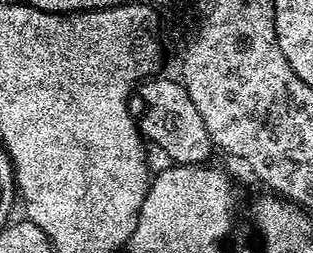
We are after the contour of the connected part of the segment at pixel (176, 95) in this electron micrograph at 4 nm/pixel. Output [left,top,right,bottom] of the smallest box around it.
[139,75,215,163]

